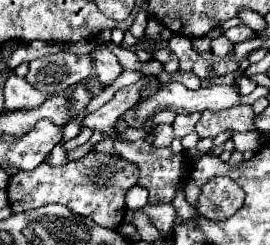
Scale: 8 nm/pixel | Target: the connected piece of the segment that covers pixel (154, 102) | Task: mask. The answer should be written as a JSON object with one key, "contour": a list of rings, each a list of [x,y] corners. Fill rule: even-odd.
{"contour":[[[174,82],[166,88],[160,88],[154,96],[146,98],[136,112],[136,118],[140,122],[146,122],[148,116],[160,112],[160,110],[174,110],[178,114],[190,114],[190,112],[204,112],[204,110],[226,110],[240,104],[240,90],[238,84],[218,84],[210,88],[198,88],[188,90],[180,82]]]}

